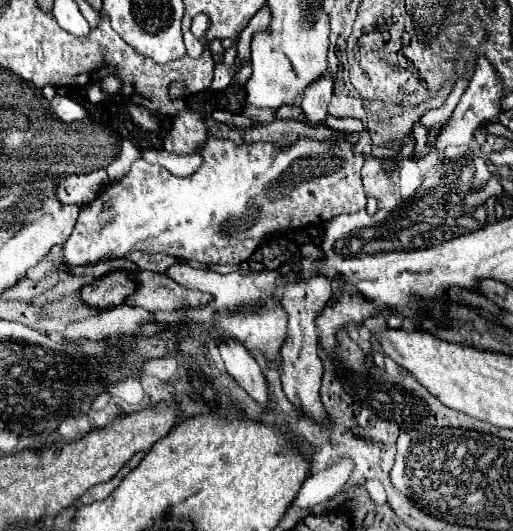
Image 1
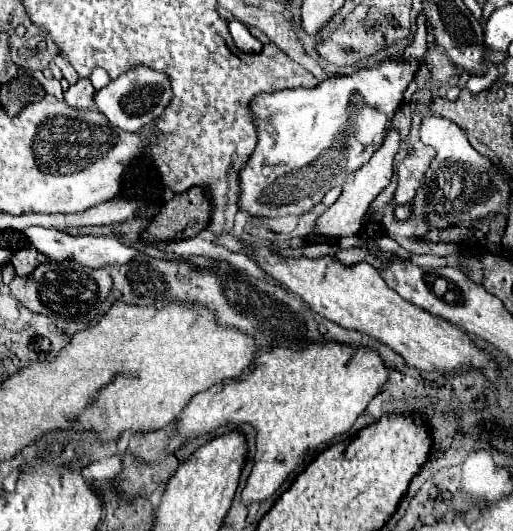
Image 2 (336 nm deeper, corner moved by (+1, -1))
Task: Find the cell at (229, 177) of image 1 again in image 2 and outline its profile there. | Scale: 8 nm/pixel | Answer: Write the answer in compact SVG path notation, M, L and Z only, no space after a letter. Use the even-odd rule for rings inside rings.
M391 58L381 62L377 68L359 70L349 76L331 76L329 80L317 84L315 88L295 88L279 90L273 94L257 94L249 102L249 110L257 128L257 146L241 170L239 188L239 210L249 216L277 218L277 216L301 216L311 212L315 204L321 202L325 192L333 186L341 186L345 176L359 170L373 156L375 148L383 146L387 134L387 120L393 118L395 108L403 100L407 84L419 70L419 62Z

